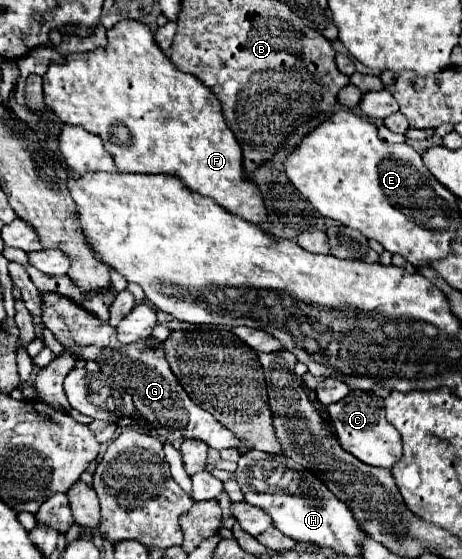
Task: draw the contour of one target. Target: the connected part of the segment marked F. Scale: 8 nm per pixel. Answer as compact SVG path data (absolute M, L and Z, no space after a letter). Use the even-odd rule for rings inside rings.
M124 19L108 29L106 35L106 47L86 53L70 53L64 63L50 63L44 75L44 101L50 111L66 125L84 127L86 131L100 135L122 173L180 177L190 191L214 199L226 211L252 223L264 223L266 209L262 197L250 181L244 181L242 149L224 121L222 105L214 91L194 75L178 71L156 45L146 23Z

